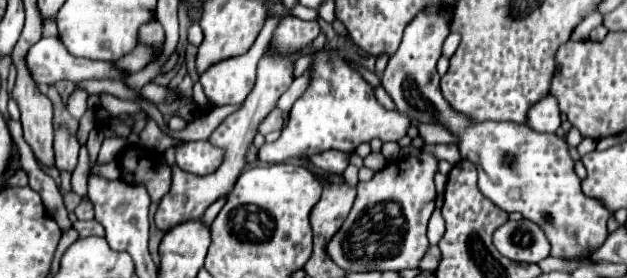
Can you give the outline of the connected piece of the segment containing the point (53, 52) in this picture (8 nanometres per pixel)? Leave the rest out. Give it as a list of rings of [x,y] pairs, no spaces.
[[[50,19],[50,21],[44,23],[42,39],[28,49],[28,53],[26,53],[26,65],[28,65],[28,71],[30,71],[32,79],[36,83],[44,83],[44,85],[54,85],[60,79],[84,81],[84,79],[102,79],[102,77],[110,77],[110,79],[124,79],[126,77],[126,73],[118,71],[112,63],[72,57],[64,49],[64,45],[60,43],[60,39],[58,39],[57,23],[54,19]]]

